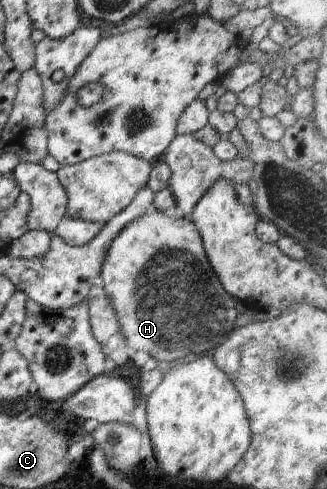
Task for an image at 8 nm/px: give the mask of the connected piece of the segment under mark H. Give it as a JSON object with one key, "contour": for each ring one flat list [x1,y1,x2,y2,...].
{"contour":[[149,205,143,216,130,222,110,242,100,276,126,343,133,351,143,350,158,362,184,360,191,352,198,356,209,350,209,354,212,353,227,340,236,327,235,320,241,315,235,307,237,300,223,288,212,269,195,225,187,218,167,216,155,205]]}

